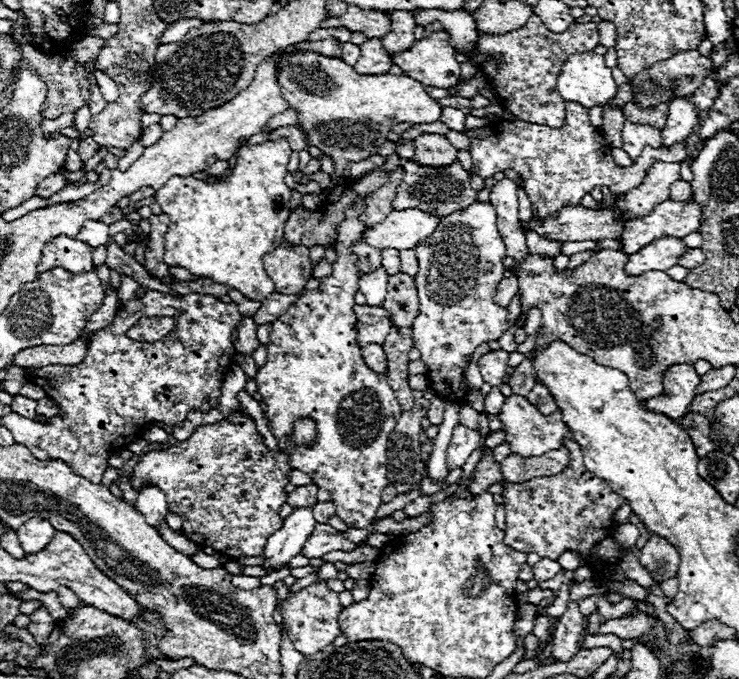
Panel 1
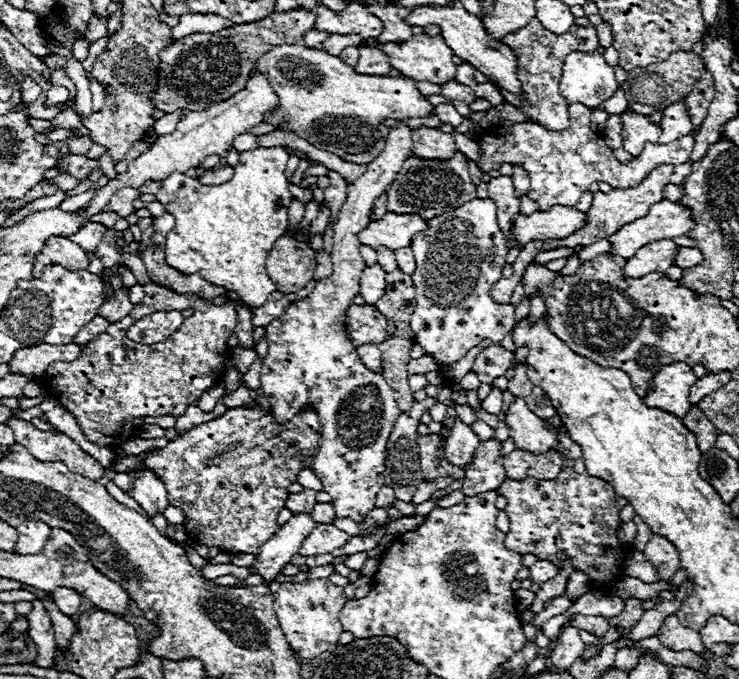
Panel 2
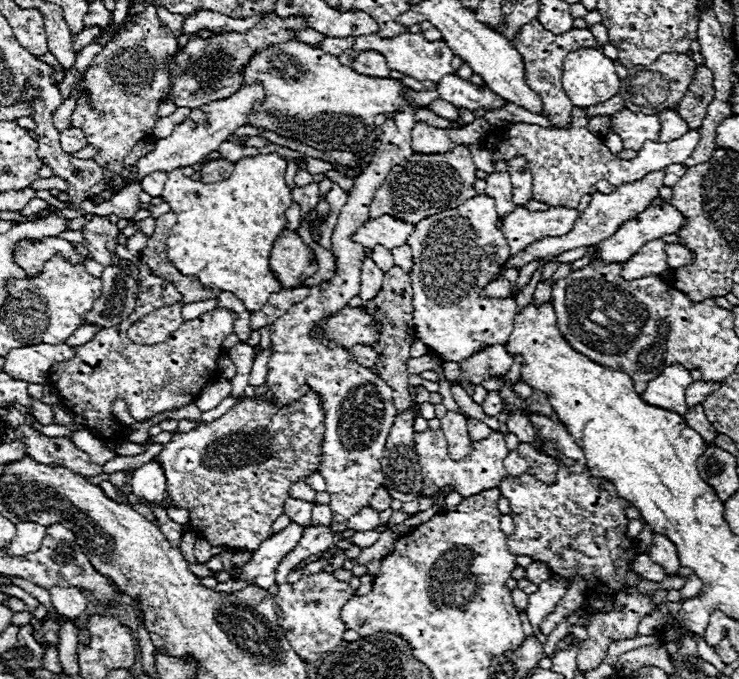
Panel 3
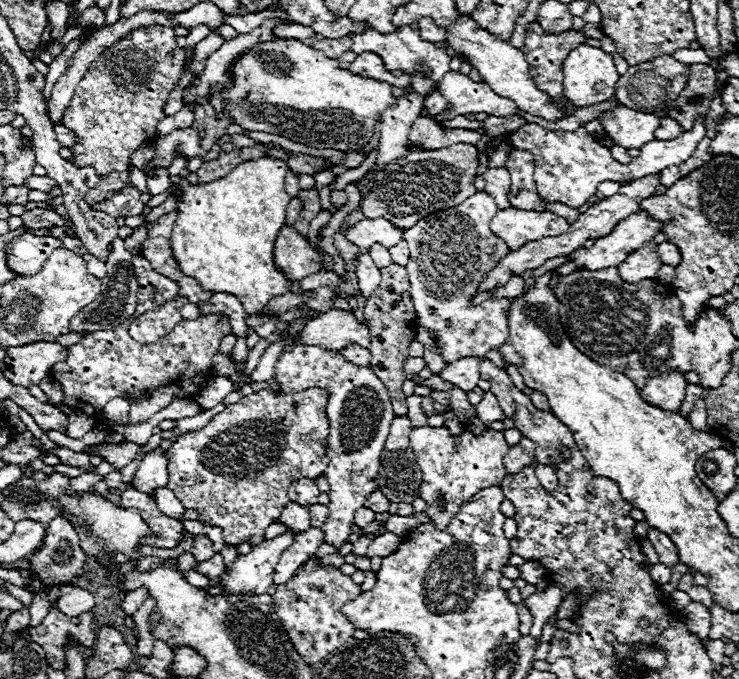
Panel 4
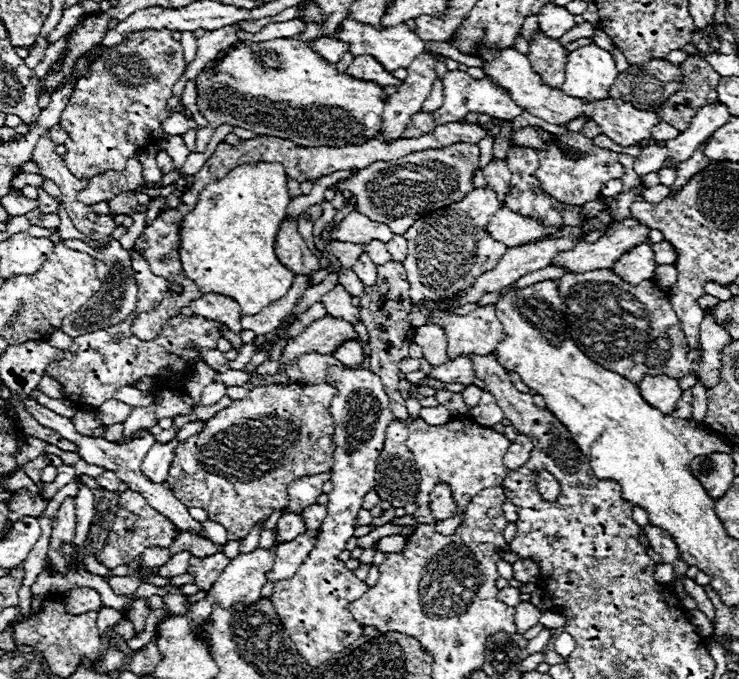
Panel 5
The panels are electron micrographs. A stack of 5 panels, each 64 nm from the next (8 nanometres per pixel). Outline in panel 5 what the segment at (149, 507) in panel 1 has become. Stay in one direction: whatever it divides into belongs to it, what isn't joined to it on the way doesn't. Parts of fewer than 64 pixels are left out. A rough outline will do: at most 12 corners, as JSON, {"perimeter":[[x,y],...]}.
{"perimeter":[[180,440],[156,442],[142,460],[142,474],[162,484]]}

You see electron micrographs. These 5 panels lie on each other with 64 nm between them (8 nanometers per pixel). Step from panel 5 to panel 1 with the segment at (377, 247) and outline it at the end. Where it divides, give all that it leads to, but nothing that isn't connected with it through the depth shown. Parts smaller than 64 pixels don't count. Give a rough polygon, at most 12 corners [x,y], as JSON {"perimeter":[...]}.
{"perimeter":[[382,250],[382,268],[392,274],[400,272],[398,252]]}

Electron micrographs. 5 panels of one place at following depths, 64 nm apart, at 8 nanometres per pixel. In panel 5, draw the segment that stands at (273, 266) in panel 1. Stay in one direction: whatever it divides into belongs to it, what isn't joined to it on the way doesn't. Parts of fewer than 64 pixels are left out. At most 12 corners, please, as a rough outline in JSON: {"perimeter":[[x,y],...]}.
{"perimeter":[[286,218],[276,236],[276,256],[296,274],[316,272],[318,258]]}

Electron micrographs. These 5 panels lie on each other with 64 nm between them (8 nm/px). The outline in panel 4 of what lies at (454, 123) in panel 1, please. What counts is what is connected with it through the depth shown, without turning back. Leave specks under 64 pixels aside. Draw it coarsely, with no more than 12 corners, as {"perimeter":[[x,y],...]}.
{"perimeter":[[438,88],[424,100],[424,110],[434,116],[446,108]]}

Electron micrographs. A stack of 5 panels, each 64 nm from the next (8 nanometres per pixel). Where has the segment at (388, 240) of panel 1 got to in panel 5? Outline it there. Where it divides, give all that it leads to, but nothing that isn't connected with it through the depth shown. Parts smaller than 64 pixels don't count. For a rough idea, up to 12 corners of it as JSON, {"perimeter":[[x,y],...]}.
{"perimeter":[[350,212],[332,232],[332,240],[364,244],[388,242],[394,234],[386,224]]}

